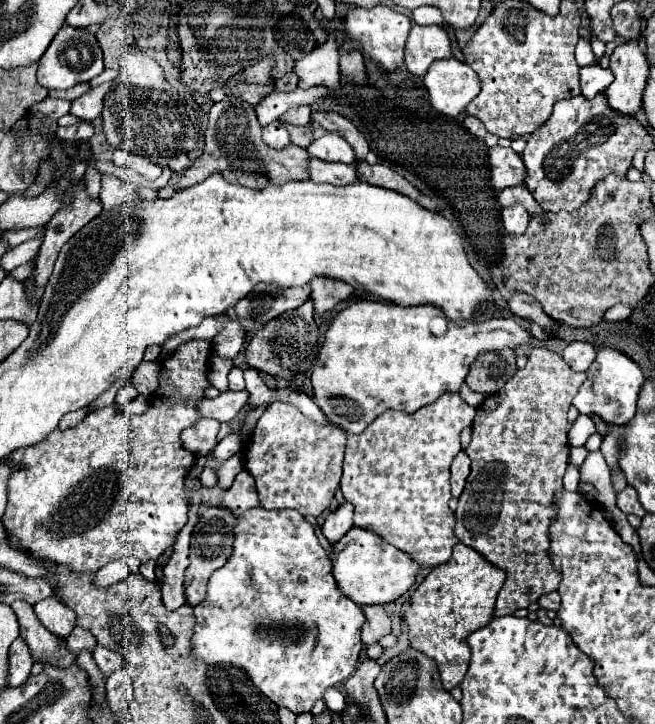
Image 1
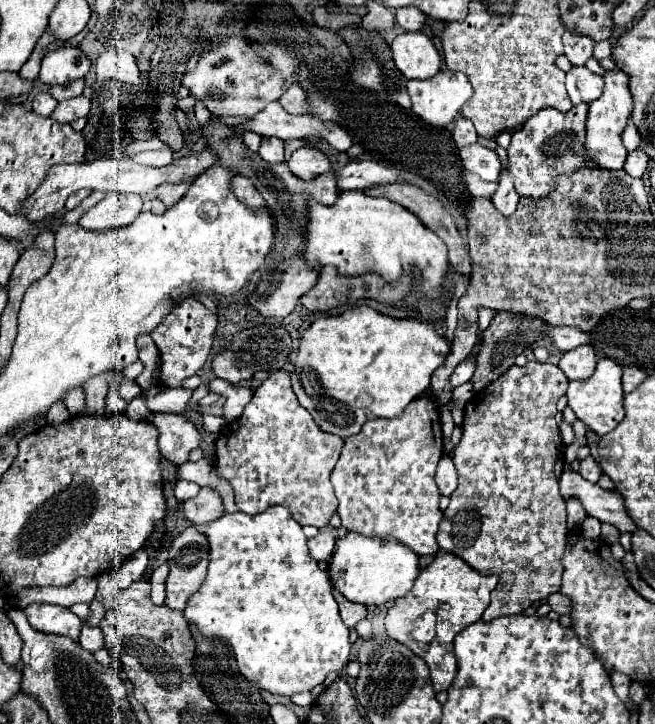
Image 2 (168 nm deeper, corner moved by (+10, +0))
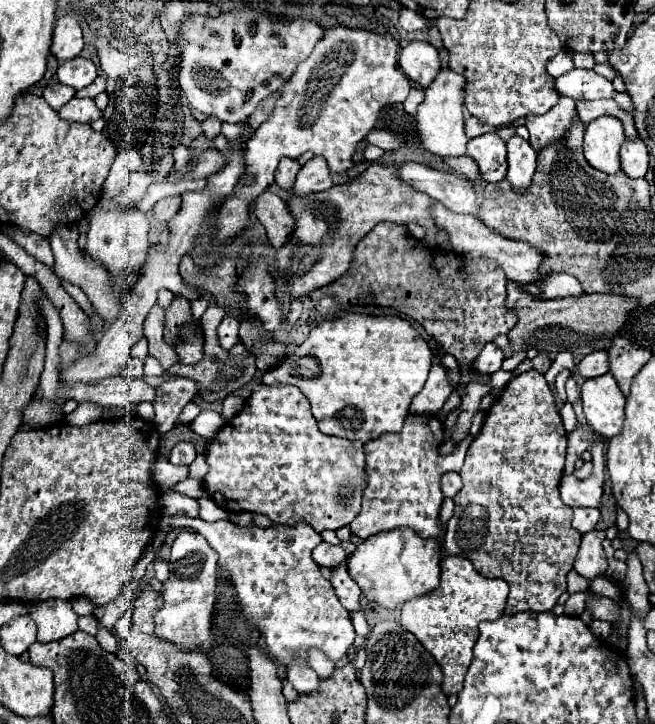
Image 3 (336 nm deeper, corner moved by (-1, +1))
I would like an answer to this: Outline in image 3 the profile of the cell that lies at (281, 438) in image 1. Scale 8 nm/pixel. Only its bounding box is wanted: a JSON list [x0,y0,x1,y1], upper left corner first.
[204,385,366,533]

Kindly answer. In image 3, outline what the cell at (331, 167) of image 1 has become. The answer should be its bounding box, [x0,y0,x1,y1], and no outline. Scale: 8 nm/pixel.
[396,163,480,215]

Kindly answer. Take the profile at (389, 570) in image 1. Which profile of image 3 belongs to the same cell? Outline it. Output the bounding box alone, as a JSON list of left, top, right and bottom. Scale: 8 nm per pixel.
[348,527,442,609]

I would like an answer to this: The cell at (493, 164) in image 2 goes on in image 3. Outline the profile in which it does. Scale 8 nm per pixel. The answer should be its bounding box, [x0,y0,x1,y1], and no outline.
[468,133,506,181]

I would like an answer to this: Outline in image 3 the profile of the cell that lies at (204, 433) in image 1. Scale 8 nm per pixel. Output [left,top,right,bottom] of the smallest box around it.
[170,443,196,465]

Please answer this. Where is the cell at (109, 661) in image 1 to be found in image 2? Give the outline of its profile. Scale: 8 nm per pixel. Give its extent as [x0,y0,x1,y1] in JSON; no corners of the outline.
[79,626,104,654]

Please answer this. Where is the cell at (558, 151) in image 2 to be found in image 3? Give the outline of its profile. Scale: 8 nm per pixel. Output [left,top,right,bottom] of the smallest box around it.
[526,97,576,151]

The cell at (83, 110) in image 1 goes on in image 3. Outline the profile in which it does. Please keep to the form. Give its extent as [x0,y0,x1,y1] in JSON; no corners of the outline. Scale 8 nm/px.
[58,97,102,123]

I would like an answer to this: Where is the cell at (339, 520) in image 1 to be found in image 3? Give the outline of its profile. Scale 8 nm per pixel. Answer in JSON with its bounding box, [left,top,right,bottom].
[312,543,346,567]

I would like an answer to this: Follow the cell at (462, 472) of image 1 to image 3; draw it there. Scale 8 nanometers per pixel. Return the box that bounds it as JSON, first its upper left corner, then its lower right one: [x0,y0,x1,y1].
[440,471,462,497]

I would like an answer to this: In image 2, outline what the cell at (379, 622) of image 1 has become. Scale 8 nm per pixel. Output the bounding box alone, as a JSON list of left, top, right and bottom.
[333,590,367,630]

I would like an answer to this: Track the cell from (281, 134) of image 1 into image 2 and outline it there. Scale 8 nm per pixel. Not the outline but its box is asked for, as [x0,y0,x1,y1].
[259,138,283,162]

